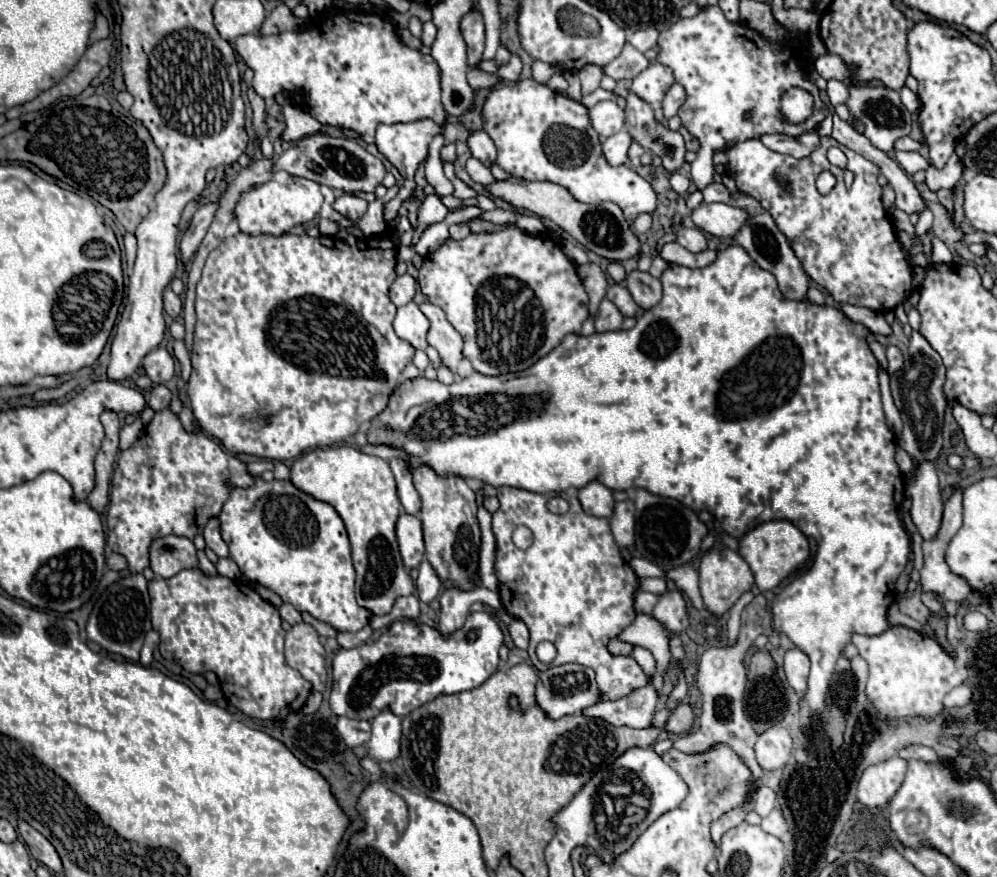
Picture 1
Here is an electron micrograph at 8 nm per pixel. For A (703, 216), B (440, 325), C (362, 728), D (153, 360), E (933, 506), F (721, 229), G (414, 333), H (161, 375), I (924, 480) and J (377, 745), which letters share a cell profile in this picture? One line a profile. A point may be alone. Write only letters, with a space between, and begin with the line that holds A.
A F
B
C
D H
E I
G
J

